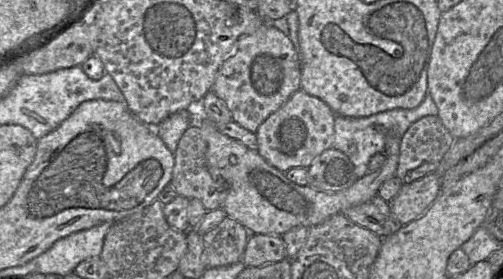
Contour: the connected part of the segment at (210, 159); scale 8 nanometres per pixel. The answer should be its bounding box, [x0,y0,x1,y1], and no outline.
[195,117,401,236]

